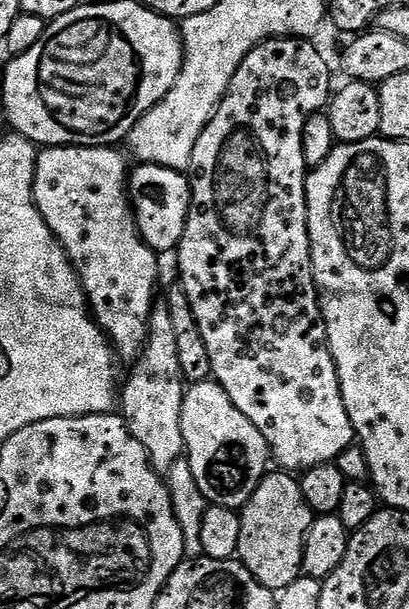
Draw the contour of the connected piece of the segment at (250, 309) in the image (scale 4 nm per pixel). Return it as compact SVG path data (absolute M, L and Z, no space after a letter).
M274 38L262 42L242 61L241 68L233 76L227 89L227 95L215 109L215 115L209 120L205 132L193 148L193 160L189 171L191 183L191 207L185 224L185 232L177 247L179 254L178 283L185 288L189 308L197 316L197 328L201 328L201 340L209 348L211 361L211 378L229 392L229 400L237 404L237 409L245 412L253 420L253 428L261 432L267 441L270 457L280 462L287 472L311 470L314 466L325 466L334 463L341 452L348 450L356 441L355 429L345 412L345 400L341 396L339 377L331 349L327 343L327 325L323 323L323 307L319 300L319 287L315 285L315 270L311 267L311 241L307 223L307 175L309 167L303 151L303 133L305 124L315 114L326 111L333 93L331 86L331 66L326 58L308 39Z

